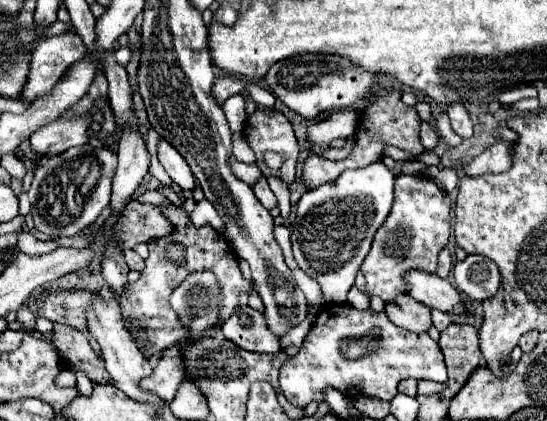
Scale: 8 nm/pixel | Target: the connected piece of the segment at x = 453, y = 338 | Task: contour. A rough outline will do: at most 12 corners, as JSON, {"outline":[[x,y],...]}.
{"outline":[[451,324],[439,346],[450,400],[481,364],[479,332]]}

